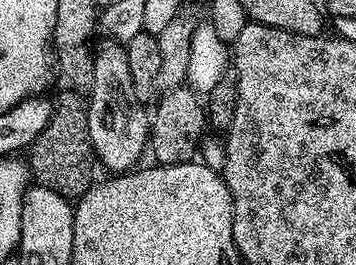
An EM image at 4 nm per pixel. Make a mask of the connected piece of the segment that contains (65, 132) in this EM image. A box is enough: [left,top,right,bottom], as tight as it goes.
[28,93,96,199]

